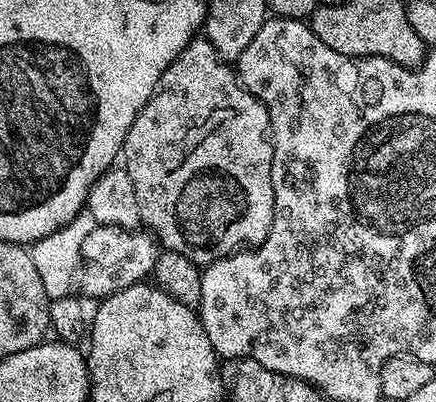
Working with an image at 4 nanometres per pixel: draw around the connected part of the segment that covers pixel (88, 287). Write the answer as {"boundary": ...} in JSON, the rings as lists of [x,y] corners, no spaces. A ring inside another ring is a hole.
{"boundary":[[[99,226],[85,237],[80,267],[81,293],[87,299],[101,300],[109,294],[128,288],[137,282],[147,281],[158,263],[160,243],[153,234],[142,228],[125,230],[119,226]]]}

